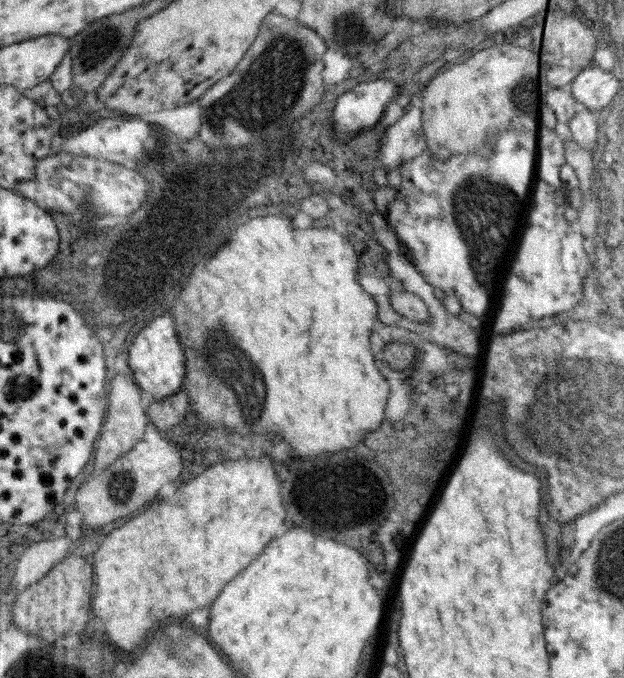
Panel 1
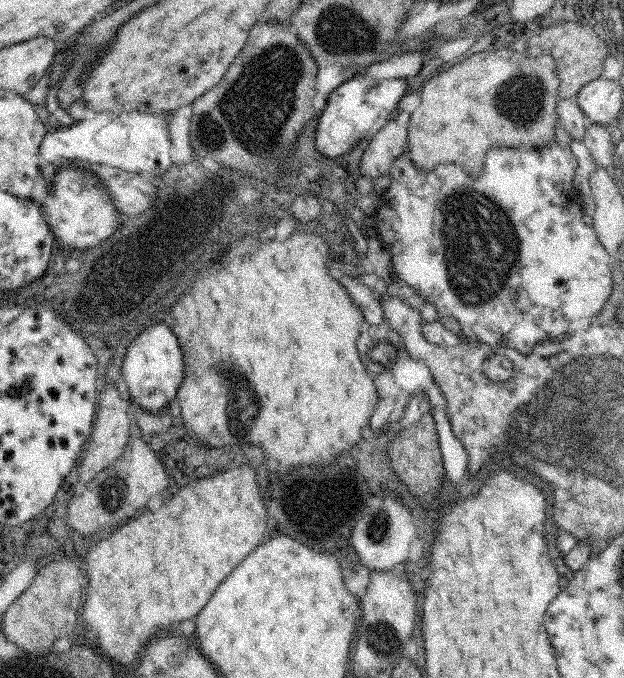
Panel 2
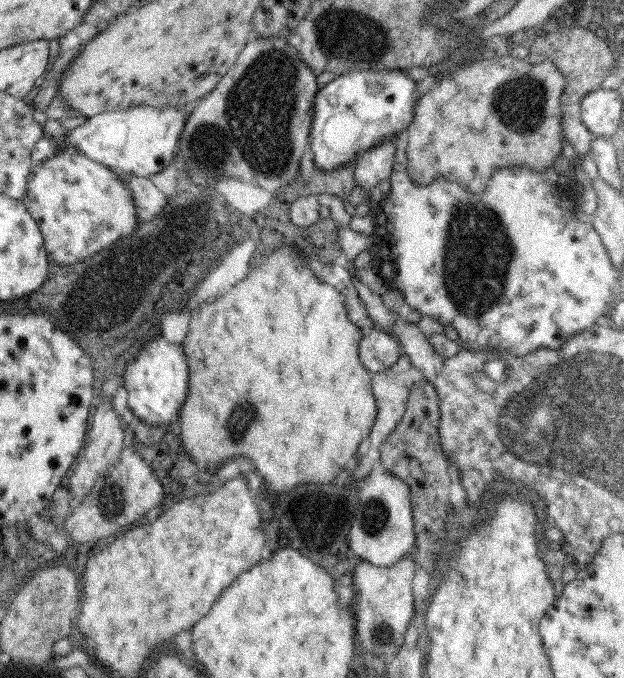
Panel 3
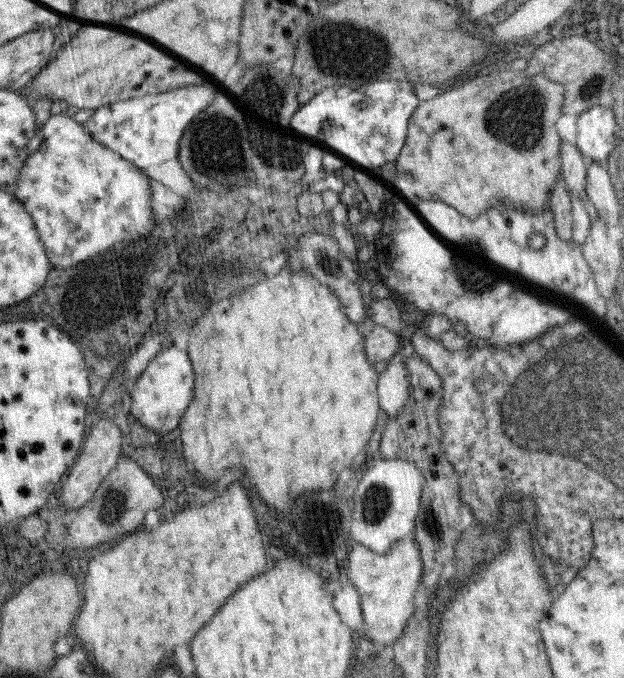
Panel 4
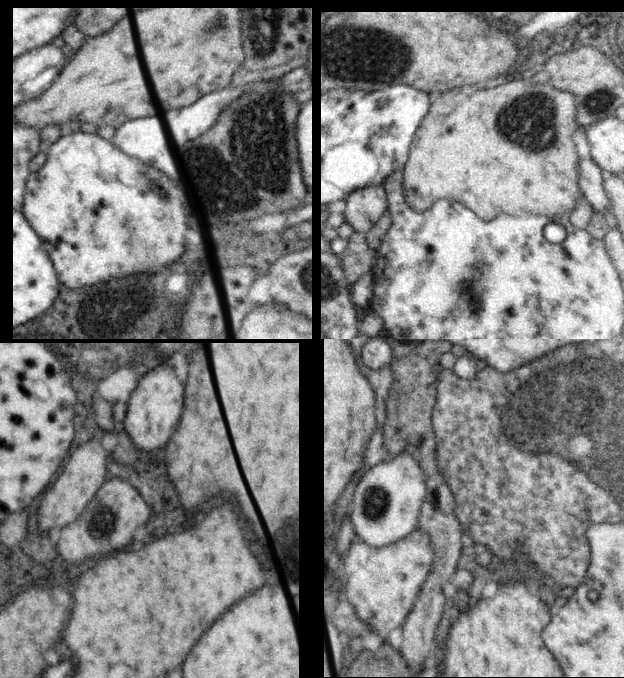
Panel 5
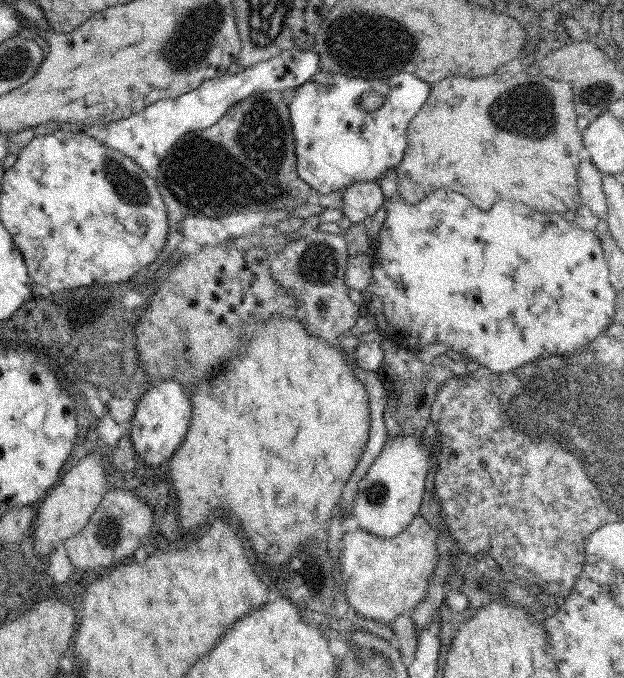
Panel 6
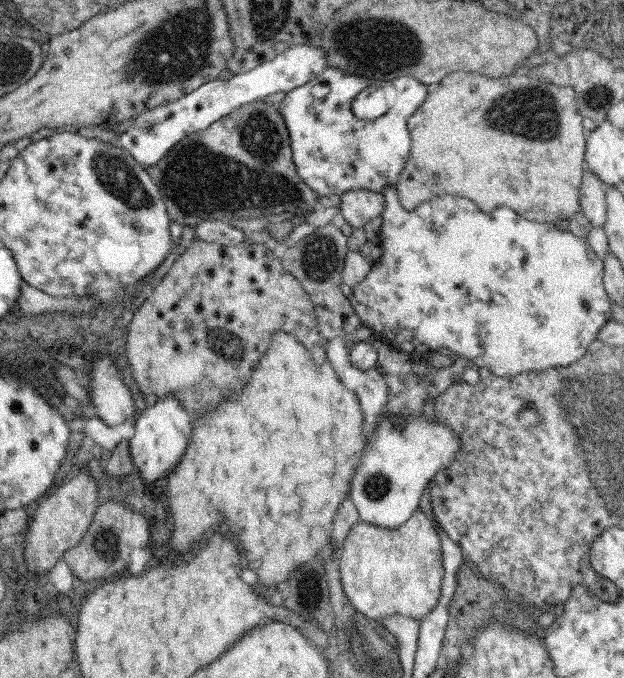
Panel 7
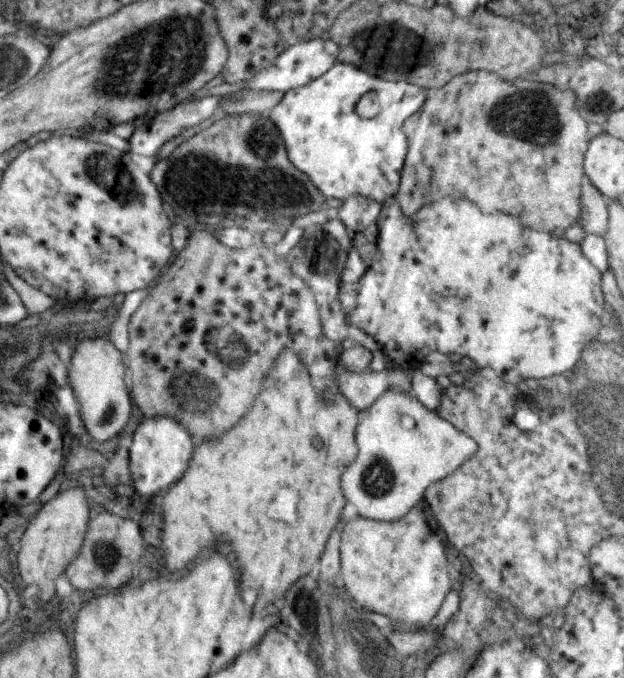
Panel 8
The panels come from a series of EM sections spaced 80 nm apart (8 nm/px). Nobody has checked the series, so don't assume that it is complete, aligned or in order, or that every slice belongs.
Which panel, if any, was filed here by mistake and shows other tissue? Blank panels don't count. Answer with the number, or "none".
none

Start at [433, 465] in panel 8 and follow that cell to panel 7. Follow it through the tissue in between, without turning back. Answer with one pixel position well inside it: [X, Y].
[401, 459]

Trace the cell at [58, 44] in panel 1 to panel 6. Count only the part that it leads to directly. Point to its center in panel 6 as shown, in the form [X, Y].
[12, 64]

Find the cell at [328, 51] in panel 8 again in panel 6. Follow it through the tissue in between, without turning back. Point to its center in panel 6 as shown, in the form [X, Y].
[147, 137]

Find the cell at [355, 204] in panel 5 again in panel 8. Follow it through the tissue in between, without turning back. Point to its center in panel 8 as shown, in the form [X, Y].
[357, 213]

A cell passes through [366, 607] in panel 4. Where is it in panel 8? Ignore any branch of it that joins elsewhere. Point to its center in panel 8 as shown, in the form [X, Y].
[399, 569]

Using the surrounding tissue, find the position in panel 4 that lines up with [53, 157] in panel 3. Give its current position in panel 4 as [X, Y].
[57, 149]

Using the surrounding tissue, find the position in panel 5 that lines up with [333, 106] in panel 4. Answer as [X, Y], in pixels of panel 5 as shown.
[341, 106]

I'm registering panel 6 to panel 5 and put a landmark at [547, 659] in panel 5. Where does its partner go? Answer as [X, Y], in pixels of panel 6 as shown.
[542, 658]

